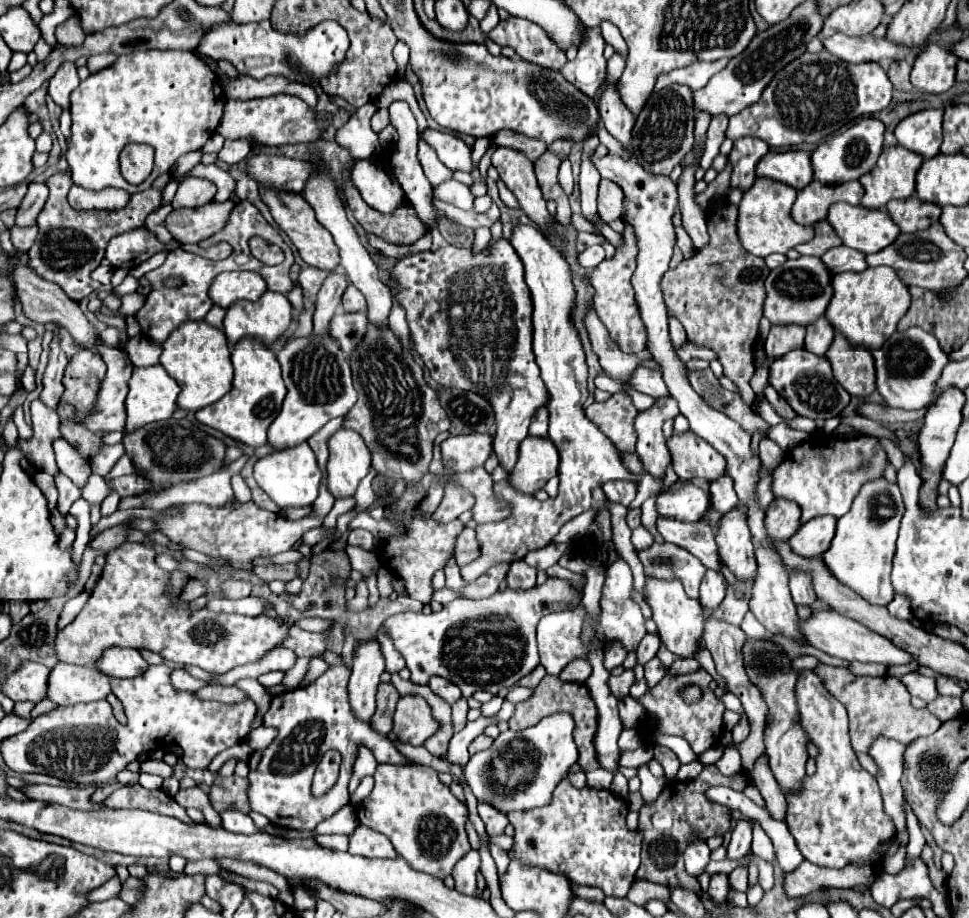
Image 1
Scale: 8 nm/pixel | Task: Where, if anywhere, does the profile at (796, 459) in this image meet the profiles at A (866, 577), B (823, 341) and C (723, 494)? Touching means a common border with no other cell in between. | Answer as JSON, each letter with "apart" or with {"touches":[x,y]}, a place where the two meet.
{"A":{"touches":[857,493]},"B":"apart","C":"apart"}

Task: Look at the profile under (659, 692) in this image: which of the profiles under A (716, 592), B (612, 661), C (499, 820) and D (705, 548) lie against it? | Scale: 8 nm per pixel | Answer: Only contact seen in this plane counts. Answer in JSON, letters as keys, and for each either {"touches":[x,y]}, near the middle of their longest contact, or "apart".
{"A":"apart","B":"apart","C":"apart","D":"apart"}

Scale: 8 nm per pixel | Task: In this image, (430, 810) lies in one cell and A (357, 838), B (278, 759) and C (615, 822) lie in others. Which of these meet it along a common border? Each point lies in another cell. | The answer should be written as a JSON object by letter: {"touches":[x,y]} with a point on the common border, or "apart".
{"A":{"touches":[383,834]},"B":{"touches":[394,763]},"C":"apart"}

